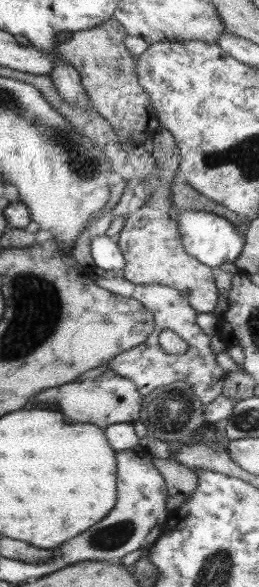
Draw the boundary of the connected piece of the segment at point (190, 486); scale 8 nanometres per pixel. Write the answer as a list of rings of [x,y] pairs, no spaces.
[[[155,458],[155,464],[167,481],[167,489],[170,493],[167,501],[168,509],[178,509],[196,490],[198,474],[173,458]]]

